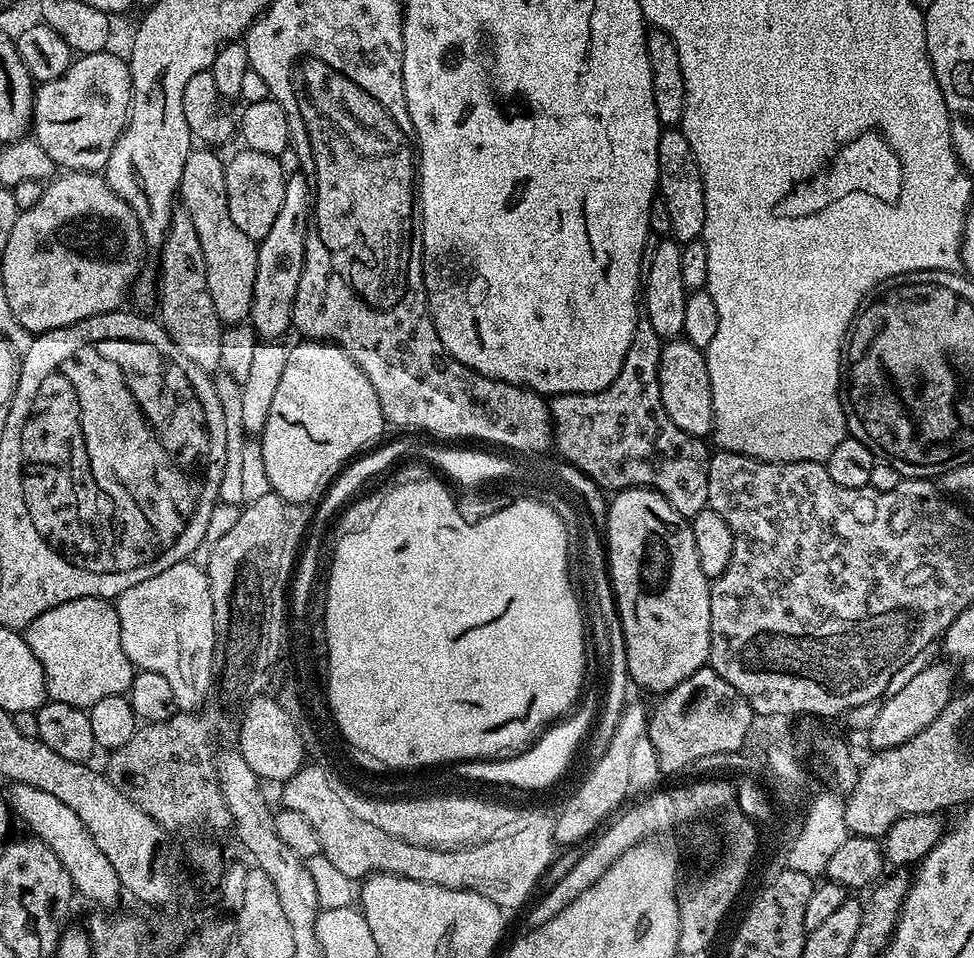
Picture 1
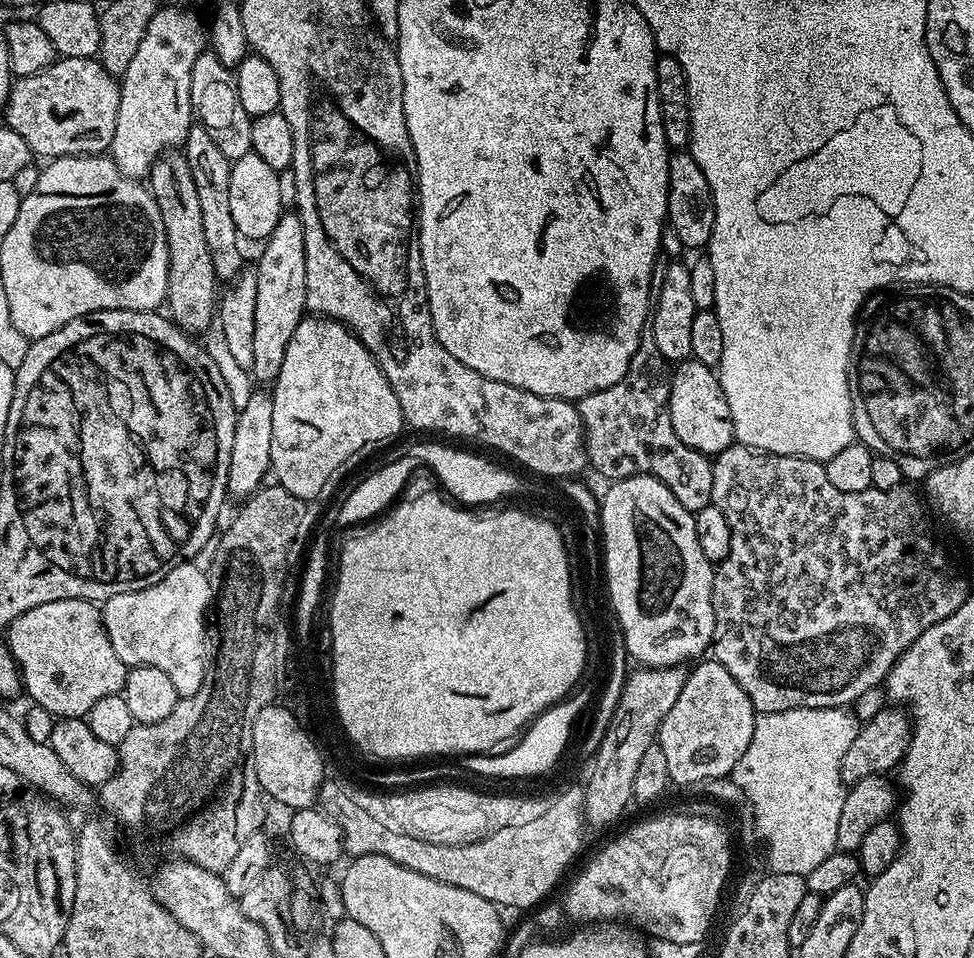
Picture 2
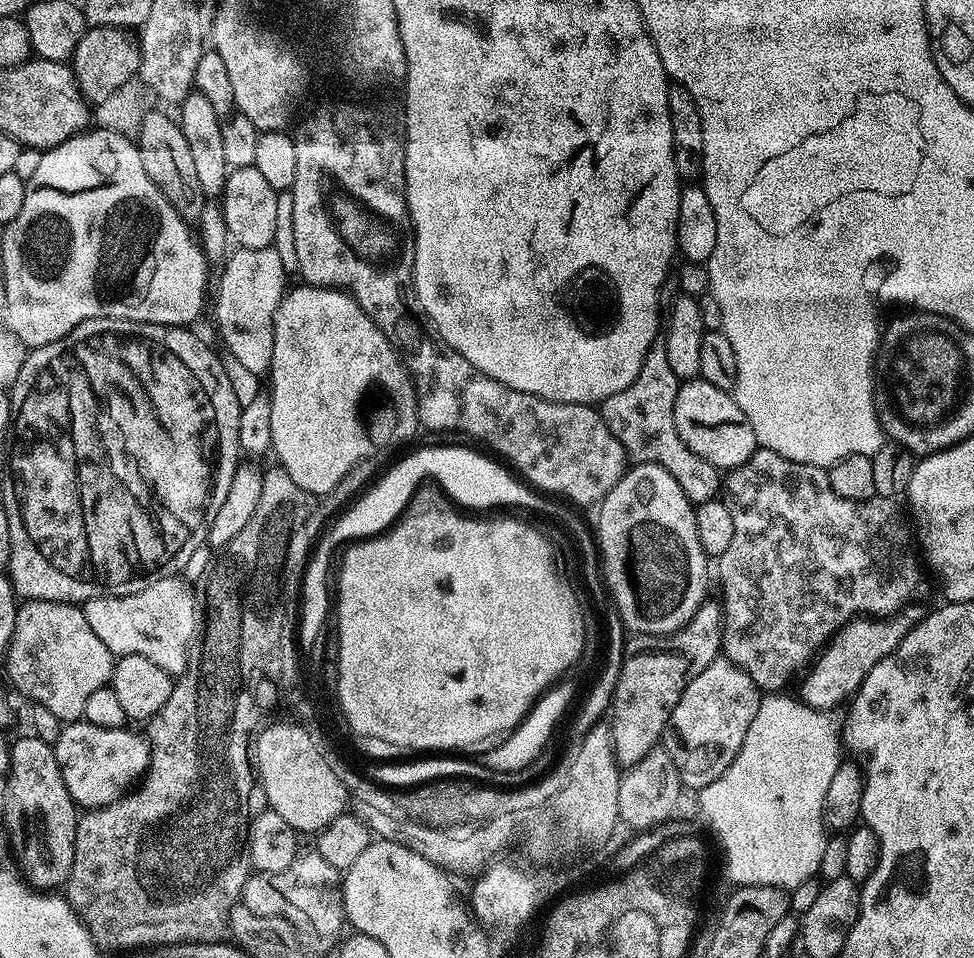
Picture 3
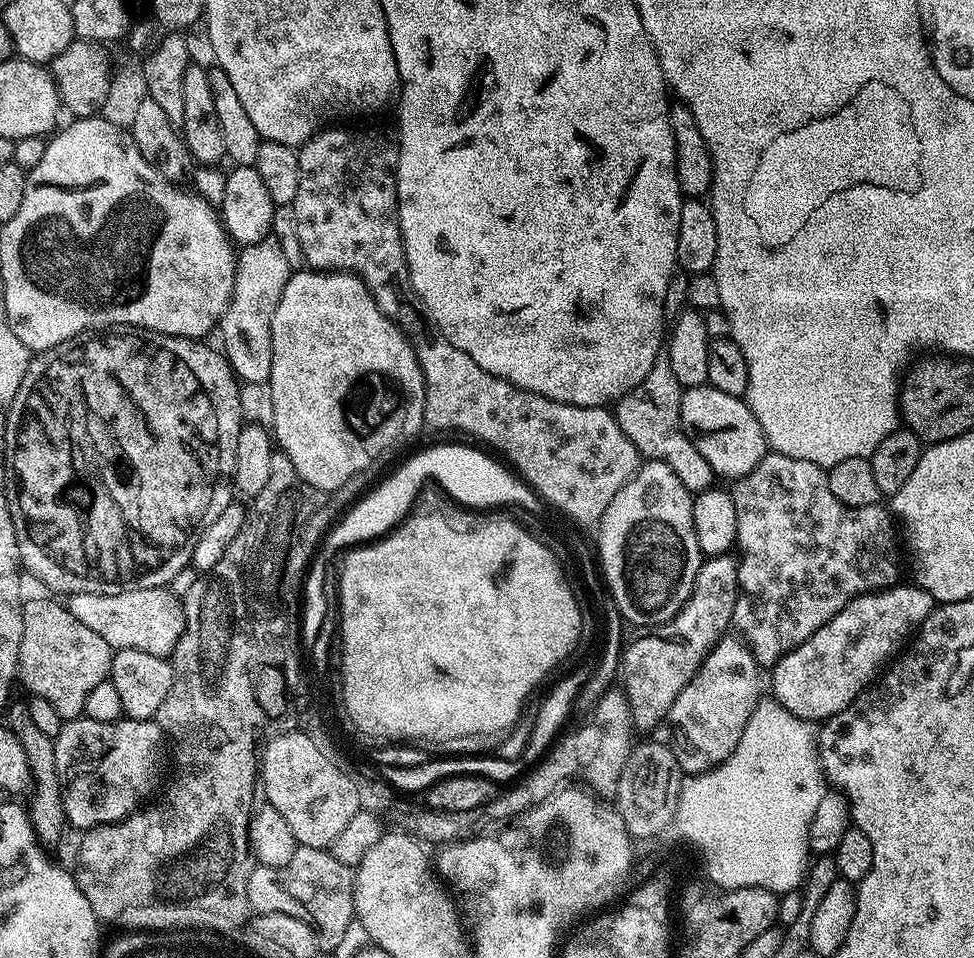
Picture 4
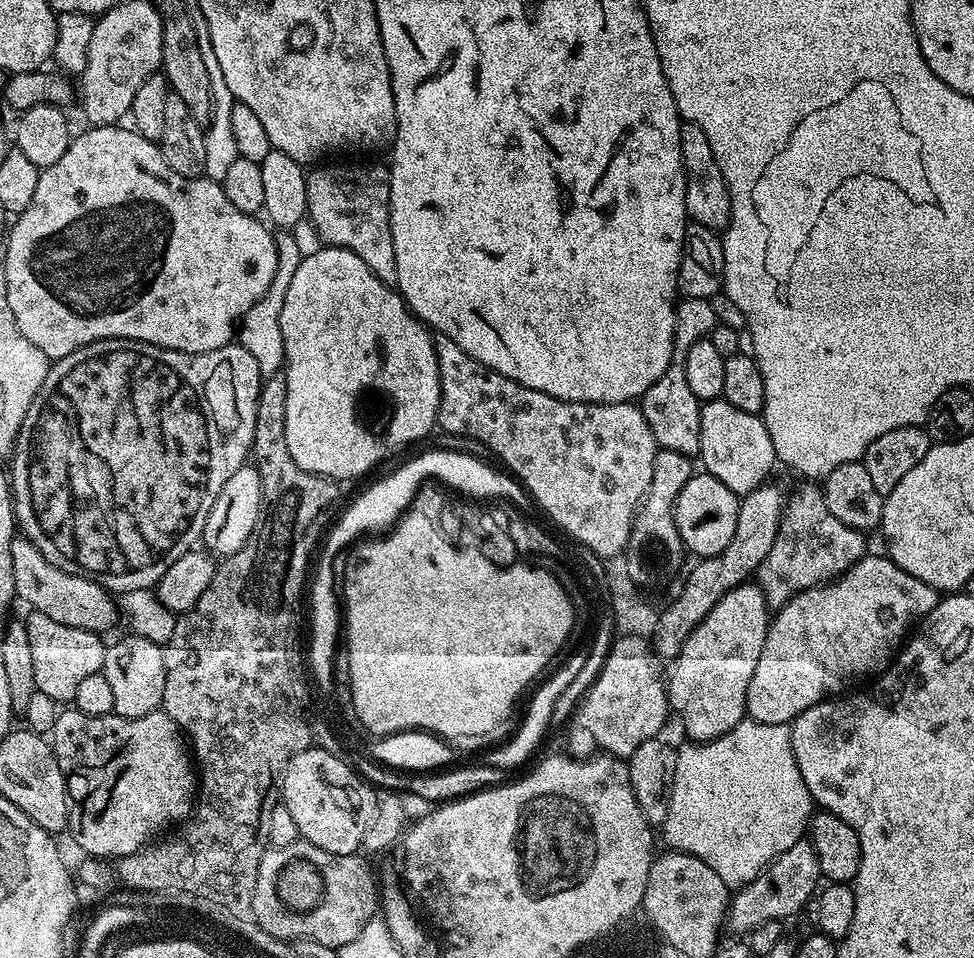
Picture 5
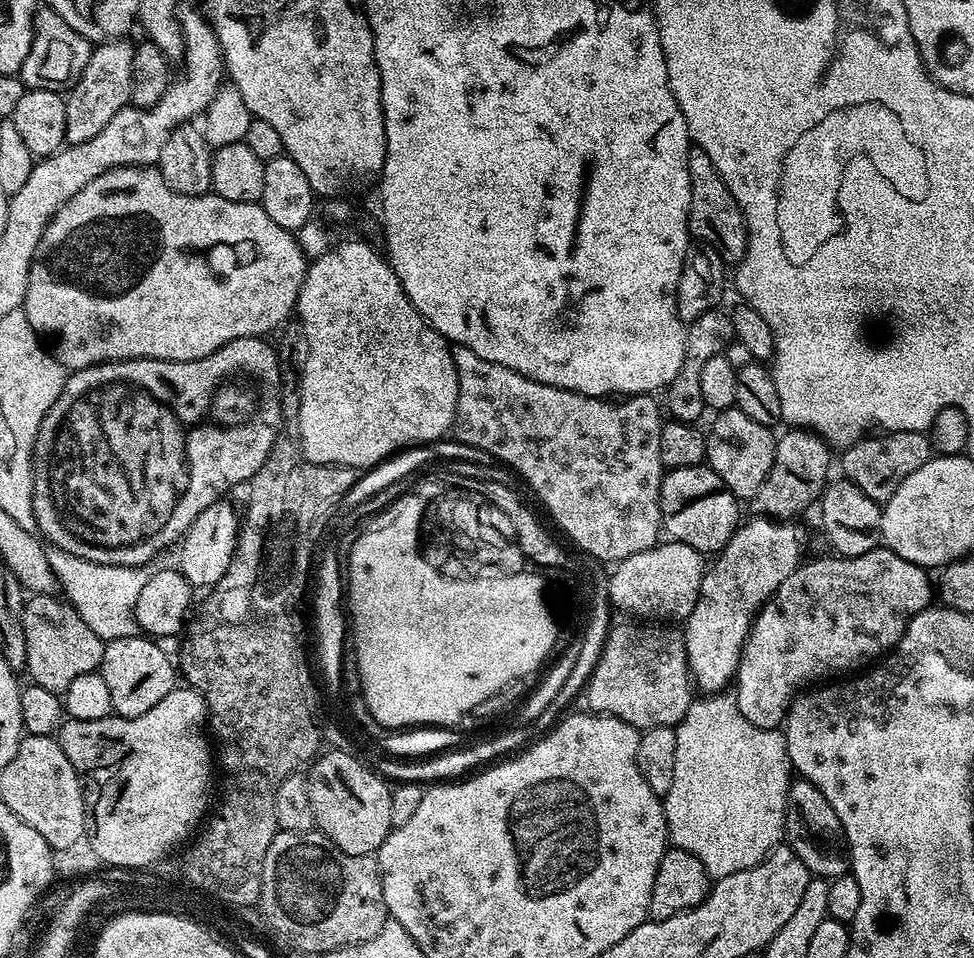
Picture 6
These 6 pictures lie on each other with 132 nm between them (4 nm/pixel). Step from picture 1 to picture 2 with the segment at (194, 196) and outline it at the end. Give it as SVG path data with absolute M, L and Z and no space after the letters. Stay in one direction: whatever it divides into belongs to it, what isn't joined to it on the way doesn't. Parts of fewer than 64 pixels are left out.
M193 126L184 139L182 151L190 162L190 174L194 174L194 186L198 186L198 203L202 206L202 226L206 230L206 246L210 246L210 254L214 262L216 279L220 282L231 282L240 275L245 267L240 257L240 248L236 245L238 233L234 226L234 218L230 218L230 161L218 146L214 146L214 138L206 134L206 130Z

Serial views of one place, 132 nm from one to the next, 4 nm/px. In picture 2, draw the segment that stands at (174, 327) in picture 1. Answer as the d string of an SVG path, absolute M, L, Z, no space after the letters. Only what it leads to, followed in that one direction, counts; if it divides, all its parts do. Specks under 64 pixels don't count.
M183 151L165 152L148 173L146 184L158 206L158 214L162 214L162 222L166 226L167 315L182 331L189 334L203 334L218 310L218 292L216 296L218 281L210 246L206 246L206 230L202 226L202 206L198 203L198 186L194 186L194 174L190 174L190 162L184 157Z

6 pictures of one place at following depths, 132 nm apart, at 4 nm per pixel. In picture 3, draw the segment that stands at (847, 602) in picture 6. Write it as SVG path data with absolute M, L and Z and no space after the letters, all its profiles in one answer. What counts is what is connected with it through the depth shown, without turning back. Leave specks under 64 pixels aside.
M904 610L887 618L857 618L841 628L807 669L803 677L804 685L798 692L799 699L812 708L832 710L835 709L835 704L843 705L855 696L866 674L874 670L879 660L894 652L902 638L906 638L906 634L916 624L917 617L910 613L911 611Z

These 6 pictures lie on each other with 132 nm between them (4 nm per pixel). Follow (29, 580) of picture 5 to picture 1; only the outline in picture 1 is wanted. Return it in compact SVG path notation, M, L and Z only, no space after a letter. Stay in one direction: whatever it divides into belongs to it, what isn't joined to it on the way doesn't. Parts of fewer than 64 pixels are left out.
M185 562L130 586L115 597L116 613L122 626L122 650L137 668L162 674L174 690L174 702L181 712L203 709L214 688L211 678L213 657L213 609L209 574L199 563Z

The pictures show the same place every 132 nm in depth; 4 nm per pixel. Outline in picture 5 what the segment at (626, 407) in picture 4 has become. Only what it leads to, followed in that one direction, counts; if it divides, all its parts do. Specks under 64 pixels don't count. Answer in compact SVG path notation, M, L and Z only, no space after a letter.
M684 298L676 304L676 337L672 361L670 366L666 366L666 374L662 374L662 378L658 378L658 382L654 382L654 386L650 386L650 390L646 390L638 401L638 407L642 410L657 445L693 458L700 455L700 405L702 402L694 398L686 382L684 354L695 340L701 339L700 328L708 330L715 323L717 323L717 318L709 301Z

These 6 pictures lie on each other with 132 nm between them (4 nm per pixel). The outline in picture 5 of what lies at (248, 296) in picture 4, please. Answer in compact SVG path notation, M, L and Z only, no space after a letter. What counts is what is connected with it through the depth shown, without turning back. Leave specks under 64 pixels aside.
M280 230L275 233L278 250L278 270L274 274L274 282L270 282L270 290L254 302L248 313L238 325L238 342L258 361L261 377L275 376L284 366L284 342L282 340L282 306L286 298L286 290L290 290L290 278L294 278L294 270L298 270L302 259L297 243L291 231Z

